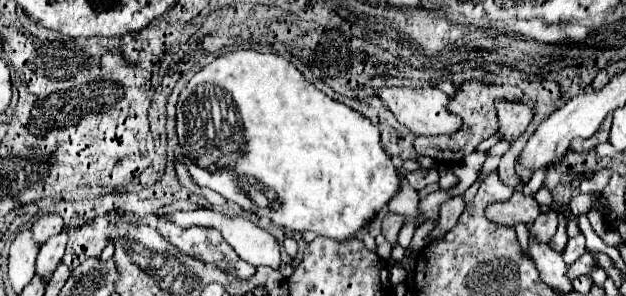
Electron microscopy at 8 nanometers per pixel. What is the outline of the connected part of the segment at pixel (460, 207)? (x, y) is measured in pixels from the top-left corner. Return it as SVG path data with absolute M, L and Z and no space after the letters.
M455 196L441 205L438 223L435 229L425 238L425 247L432 241L443 237L455 226L459 216L463 213L465 206L466 203L462 196Z

